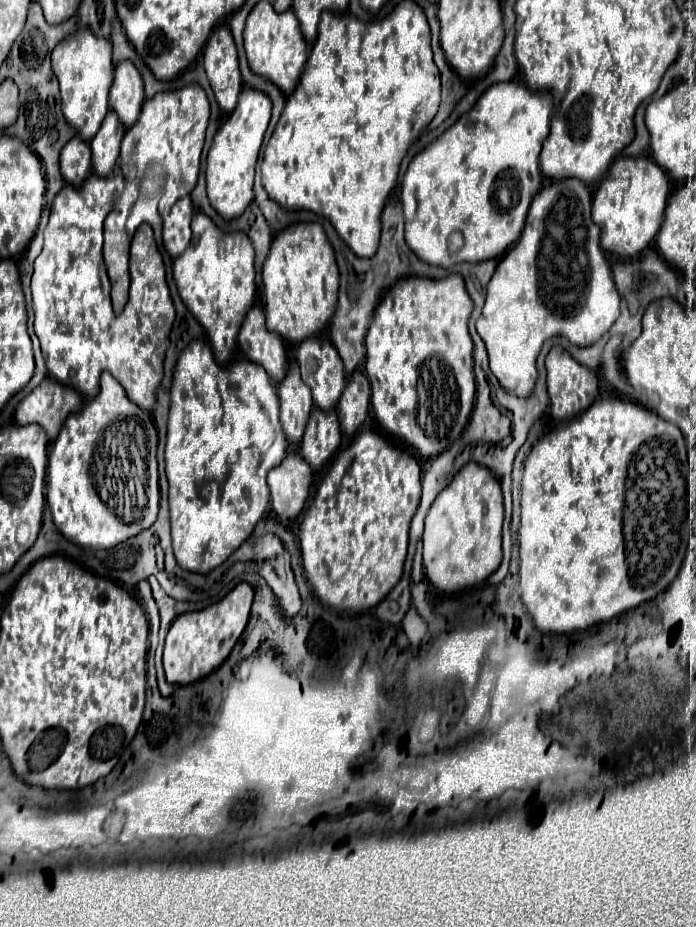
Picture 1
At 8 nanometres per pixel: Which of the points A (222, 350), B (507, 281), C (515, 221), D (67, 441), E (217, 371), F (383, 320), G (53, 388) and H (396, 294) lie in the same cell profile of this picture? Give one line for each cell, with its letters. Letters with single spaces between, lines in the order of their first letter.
A
B
C
D
E
F H
G

